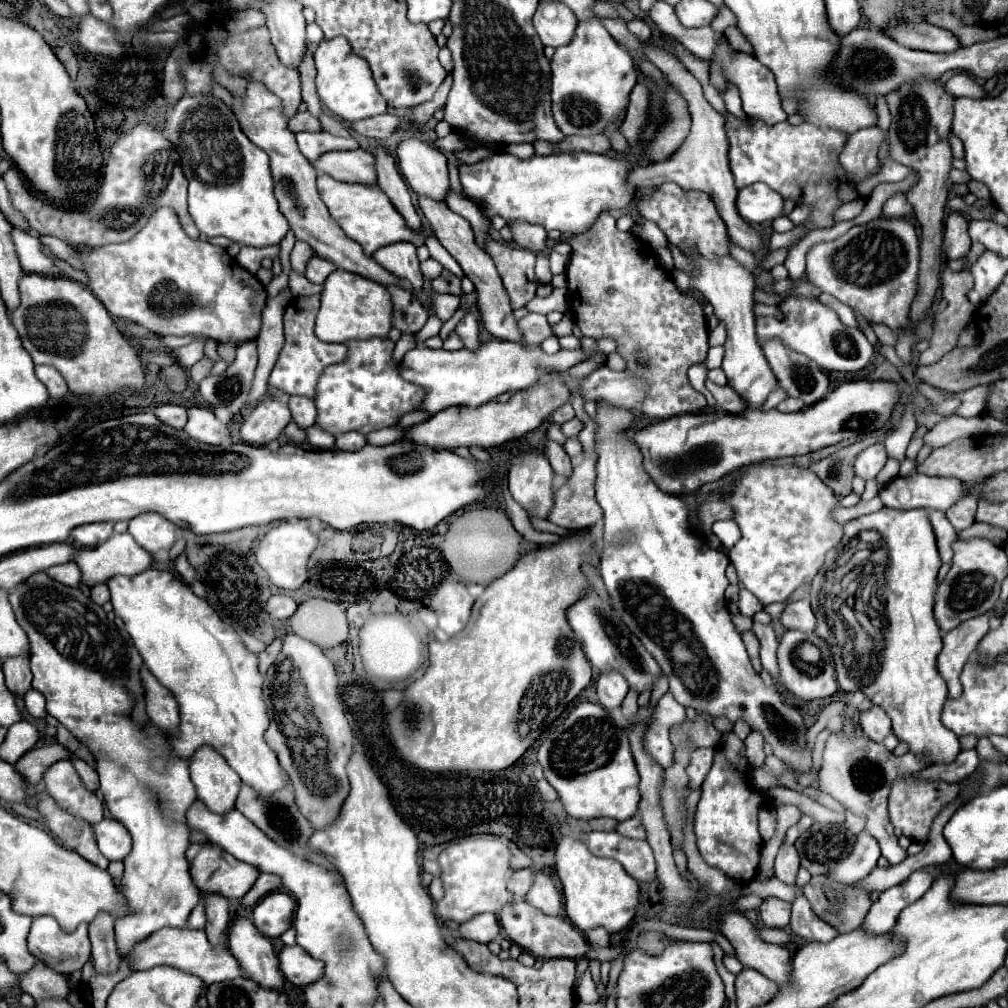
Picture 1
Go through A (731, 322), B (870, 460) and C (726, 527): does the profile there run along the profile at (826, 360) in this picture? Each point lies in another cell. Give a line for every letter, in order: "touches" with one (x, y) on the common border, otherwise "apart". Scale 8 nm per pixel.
A: touches (755, 331)
B: apart
C: apart

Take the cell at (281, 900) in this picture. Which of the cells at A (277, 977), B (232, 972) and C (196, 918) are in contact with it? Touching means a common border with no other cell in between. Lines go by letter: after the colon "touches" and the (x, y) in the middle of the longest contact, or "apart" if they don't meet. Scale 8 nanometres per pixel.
A: touches (259, 930)
B: apart
C: apart

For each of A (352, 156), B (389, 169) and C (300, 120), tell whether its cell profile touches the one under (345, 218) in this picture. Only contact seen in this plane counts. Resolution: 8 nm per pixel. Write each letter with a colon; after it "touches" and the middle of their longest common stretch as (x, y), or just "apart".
A: touches (346, 181)
B: touches (397, 210)
C: apart

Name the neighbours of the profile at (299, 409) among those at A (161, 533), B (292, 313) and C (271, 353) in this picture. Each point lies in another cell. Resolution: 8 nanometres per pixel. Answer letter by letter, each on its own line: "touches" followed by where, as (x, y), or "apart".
A: apart
B: touches (302, 395)
C: apart

